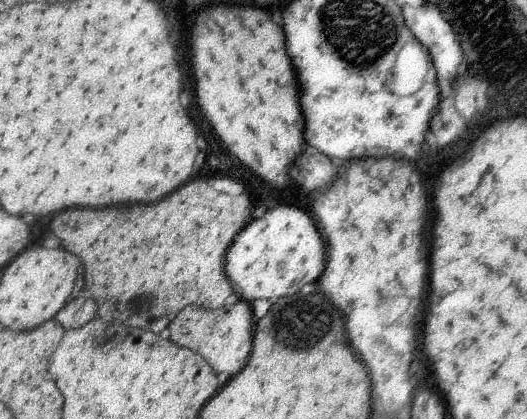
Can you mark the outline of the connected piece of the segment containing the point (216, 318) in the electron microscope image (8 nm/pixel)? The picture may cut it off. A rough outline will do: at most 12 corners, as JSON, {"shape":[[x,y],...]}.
{"shape":[[243,299],[225,308],[189,305],[169,340],[217,372],[239,374],[253,347]]}

